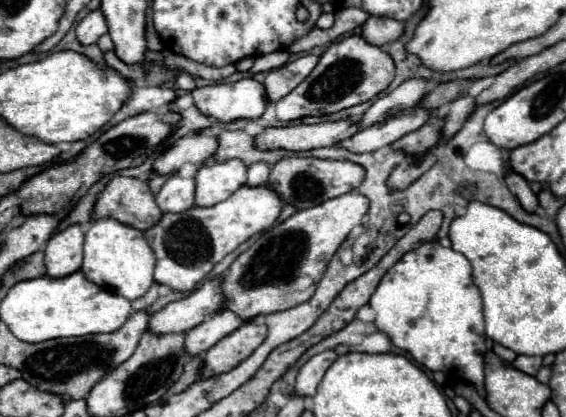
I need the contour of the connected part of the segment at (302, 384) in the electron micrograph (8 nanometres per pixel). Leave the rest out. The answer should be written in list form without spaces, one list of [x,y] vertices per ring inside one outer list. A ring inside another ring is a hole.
[[[326,350],[326,352],[322,352],[322,354],[316,354],[314,358],[310,358],[310,360],[298,370],[294,394],[302,396],[302,398],[314,396],[320,380],[324,378],[324,374],[326,374],[326,370],[328,370],[328,366],[330,366],[336,358],[338,358],[338,356],[336,356],[334,350]]]

